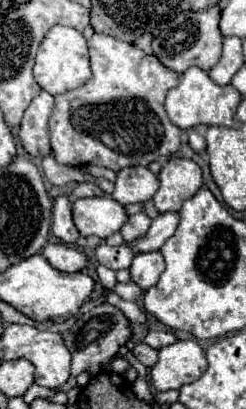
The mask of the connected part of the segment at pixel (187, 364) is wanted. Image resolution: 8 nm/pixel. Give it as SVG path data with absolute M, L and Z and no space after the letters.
M177 340L159 350L159 360L151 368L151 386L157 392L177 390L191 380L197 380L207 368L203 348L195 340Z

